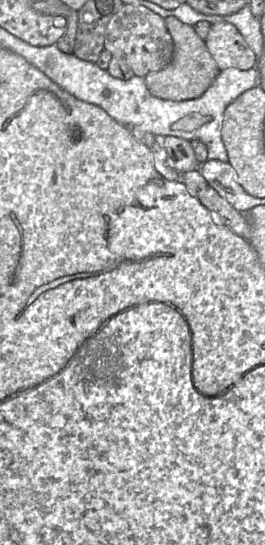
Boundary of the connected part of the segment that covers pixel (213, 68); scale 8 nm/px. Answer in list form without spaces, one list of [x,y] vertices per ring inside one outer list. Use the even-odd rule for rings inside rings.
[[[168,16],[164,21],[174,44],[173,58],[160,71],[144,77],[146,86],[153,96],[160,99],[173,101],[196,99],[210,87],[220,69],[193,26],[182,23],[174,16]]]

